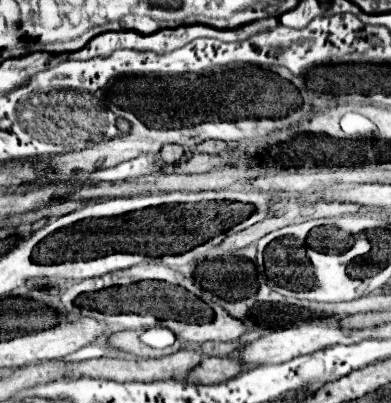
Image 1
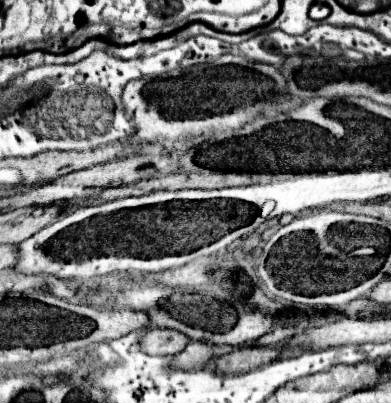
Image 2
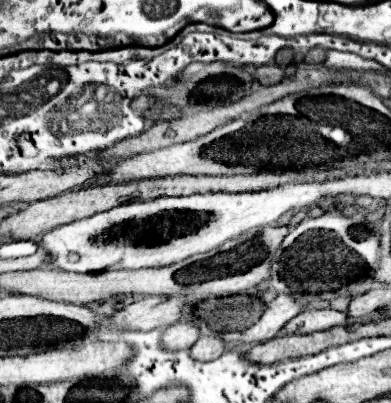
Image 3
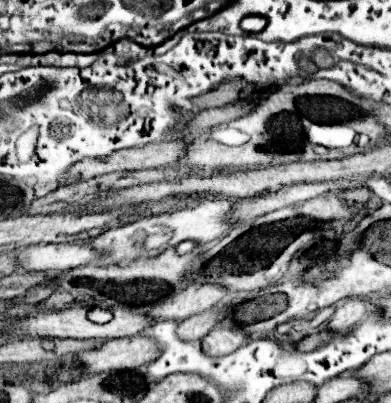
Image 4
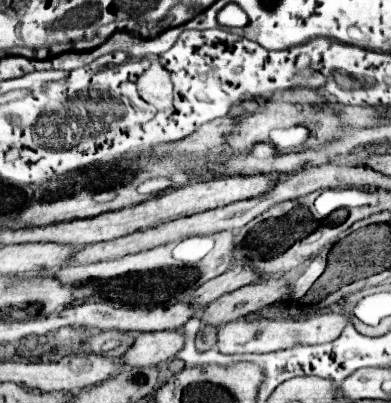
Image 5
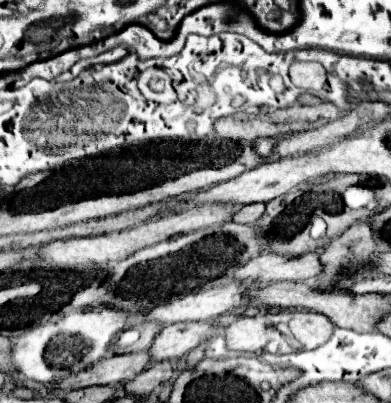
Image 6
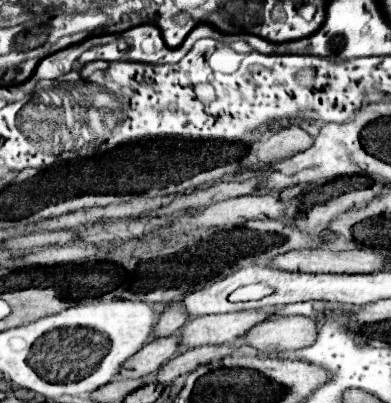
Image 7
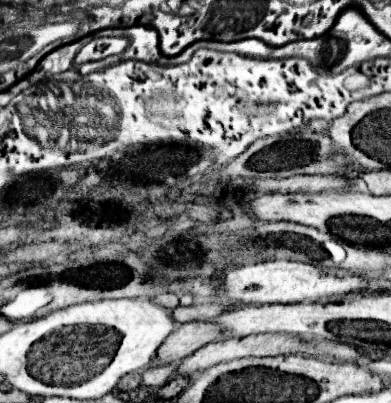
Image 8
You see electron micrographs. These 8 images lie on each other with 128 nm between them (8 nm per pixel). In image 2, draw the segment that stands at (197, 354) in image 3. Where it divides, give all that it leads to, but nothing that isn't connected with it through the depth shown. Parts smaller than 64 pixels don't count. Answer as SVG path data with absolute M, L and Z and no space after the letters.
M190 342L184 352L176 354L172 358L172 364L176 368L200 368L200 366L206 366L210 360L214 358L214 348L212 344L206 344L206 342Z

